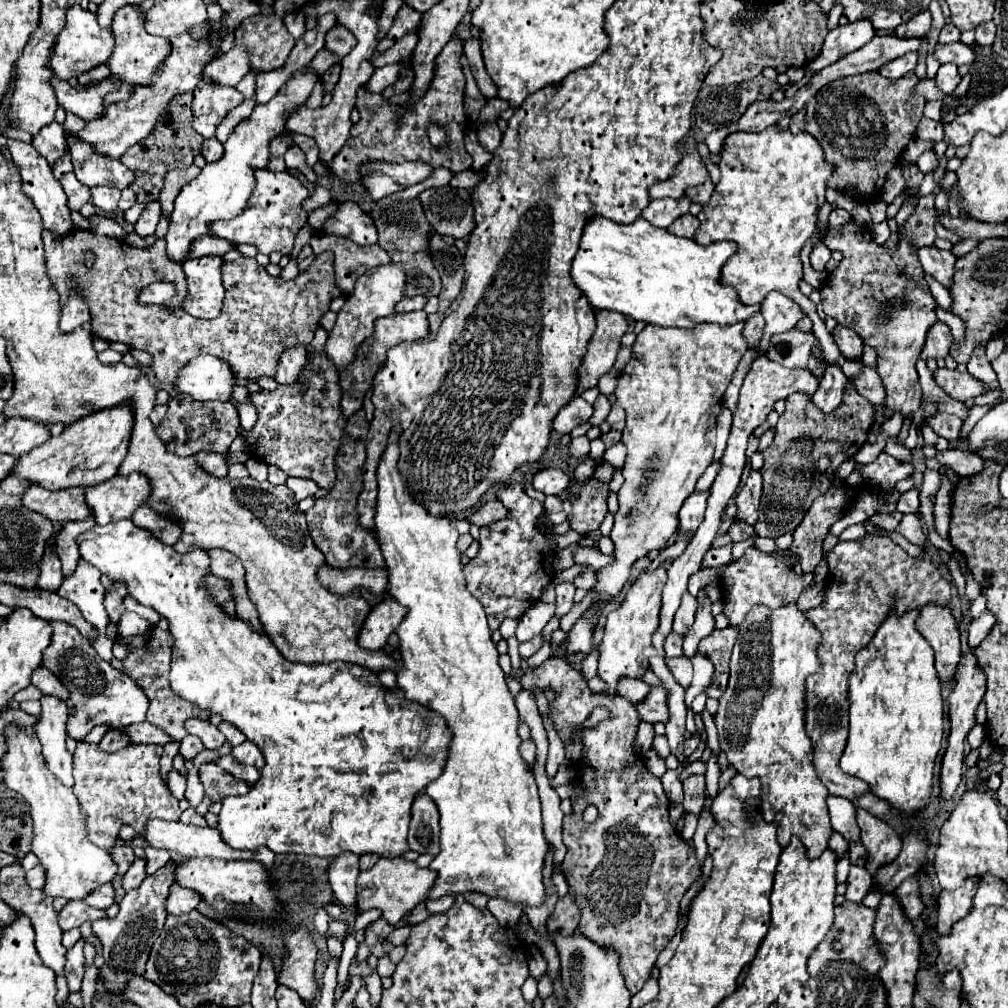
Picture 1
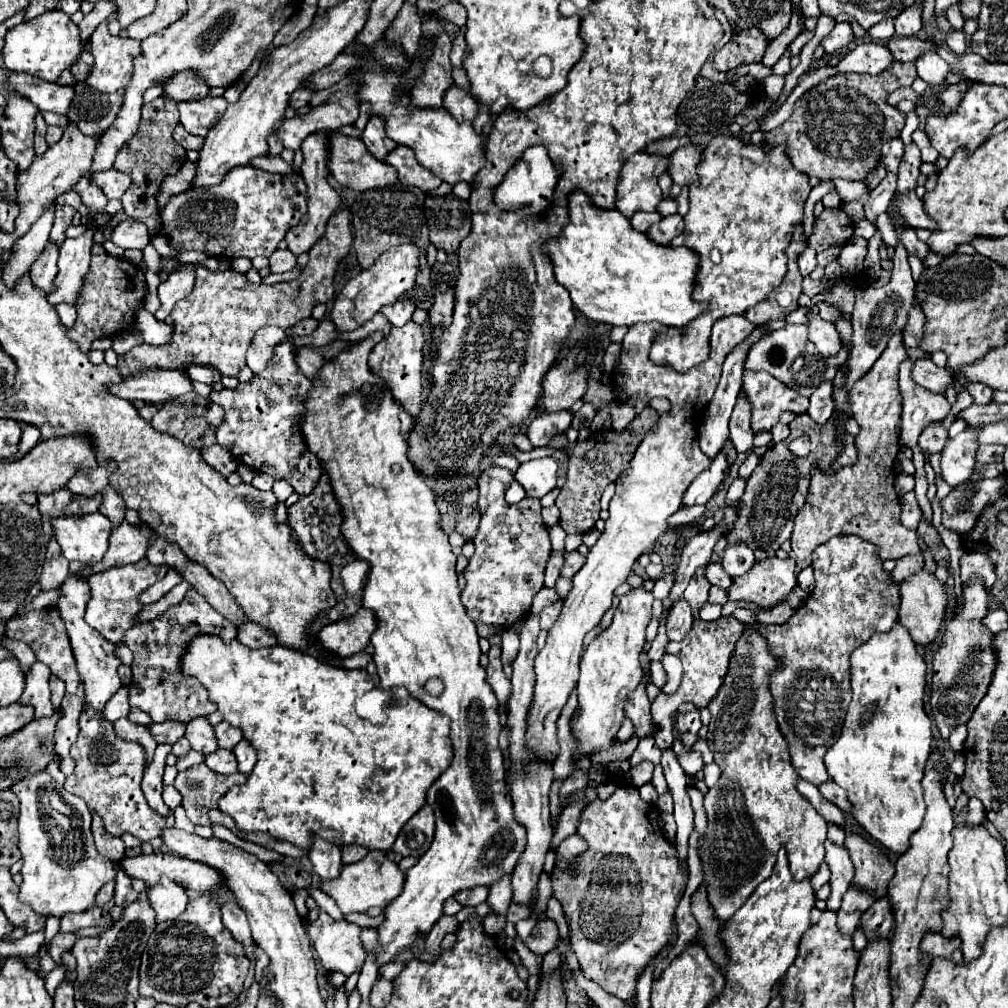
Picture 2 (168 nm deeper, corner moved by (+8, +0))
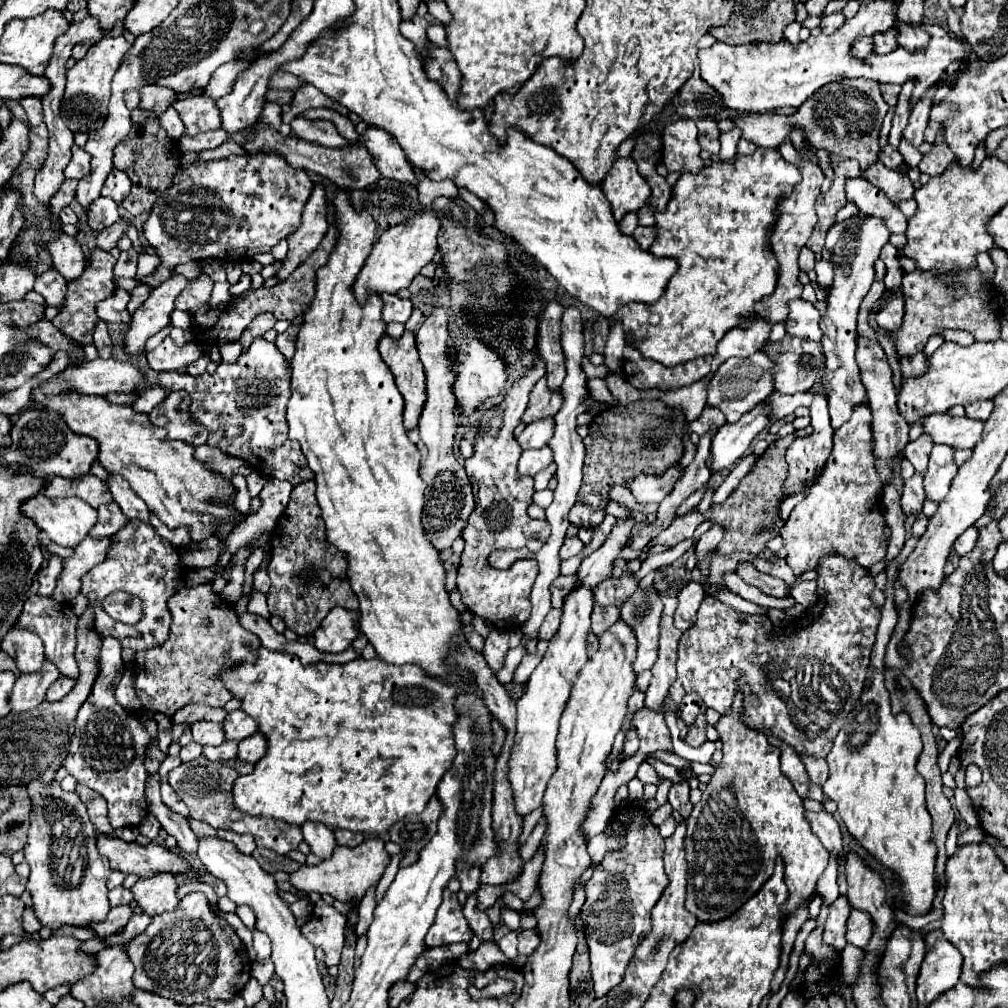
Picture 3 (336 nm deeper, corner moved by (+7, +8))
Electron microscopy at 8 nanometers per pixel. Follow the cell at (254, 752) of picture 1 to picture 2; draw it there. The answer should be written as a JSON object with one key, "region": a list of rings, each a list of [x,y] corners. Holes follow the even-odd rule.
{"region":[[[241,740],[235,748],[233,748],[235,756],[237,756],[237,764],[239,764],[239,772],[245,772],[249,774],[257,762],[257,754],[255,754],[255,748],[247,742],[247,740]]]}

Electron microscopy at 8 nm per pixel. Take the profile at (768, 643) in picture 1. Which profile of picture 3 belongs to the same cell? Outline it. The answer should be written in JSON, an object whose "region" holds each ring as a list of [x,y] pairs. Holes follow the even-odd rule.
{"region":[[[738,690],[730,712],[722,714],[716,724],[724,752],[722,762],[716,766],[716,772],[712,774],[712,780],[702,792],[702,800],[694,806],[690,820],[686,820],[688,822],[686,858],[690,864],[686,910],[692,912],[702,922],[716,922],[728,918],[748,898],[752,898],[770,878],[776,856],[782,856],[786,866],[784,880],[790,898],[786,906],[782,906],[782,912],[788,916],[800,906],[802,900],[806,900],[810,894],[816,892],[816,880],[826,870],[830,858],[830,854],[826,852],[826,848],[810,828],[802,798],[796,794],[792,782],[780,770],[780,748],[772,746],[766,734],[760,734],[758,730],[746,726],[742,718],[742,710],[744,710],[744,696]]]}

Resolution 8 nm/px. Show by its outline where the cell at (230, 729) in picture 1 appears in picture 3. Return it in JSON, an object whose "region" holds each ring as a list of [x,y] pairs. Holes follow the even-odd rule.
{"region":[[[242,710],[228,712],[222,726],[224,726],[224,734],[226,734],[228,742],[230,740],[240,742],[240,740],[244,740],[246,736],[250,736],[250,734],[254,734],[258,730],[258,724]]]}

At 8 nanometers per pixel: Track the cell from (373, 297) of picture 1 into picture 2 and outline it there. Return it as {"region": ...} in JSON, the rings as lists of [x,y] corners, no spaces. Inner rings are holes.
{"region":[[[401,244],[401,246],[393,246],[391,250],[383,252],[371,268],[361,270],[355,278],[351,278],[343,286],[339,296],[335,298],[335,304],[331,310],[331,320],[337,326],[337,330],[341,330],[341,332],[355,330],[361,324],[365,324],[371,316],[375,316],[381,310],[381,306],[397,302],[403,292],[407,292],[415,286],[415,276],[419,270],[421,270],[421,264],[419,264],[417,246]]]}

